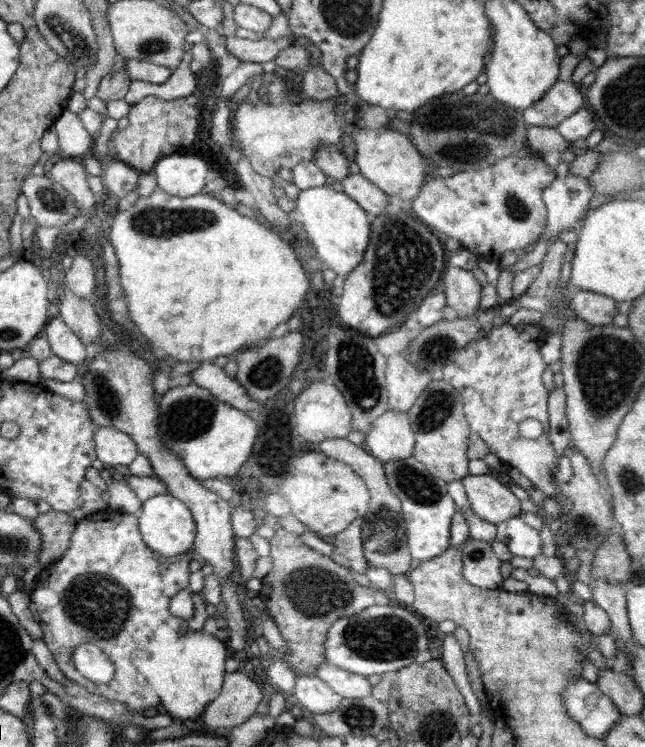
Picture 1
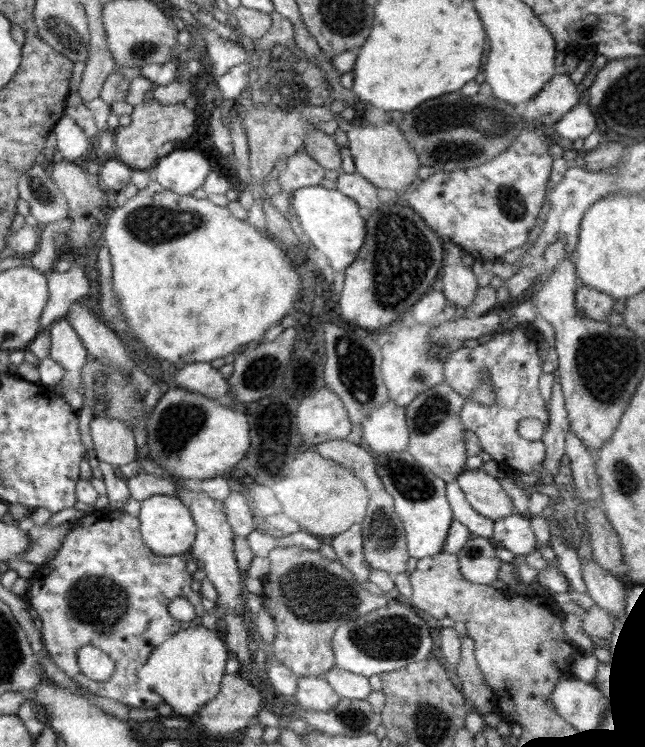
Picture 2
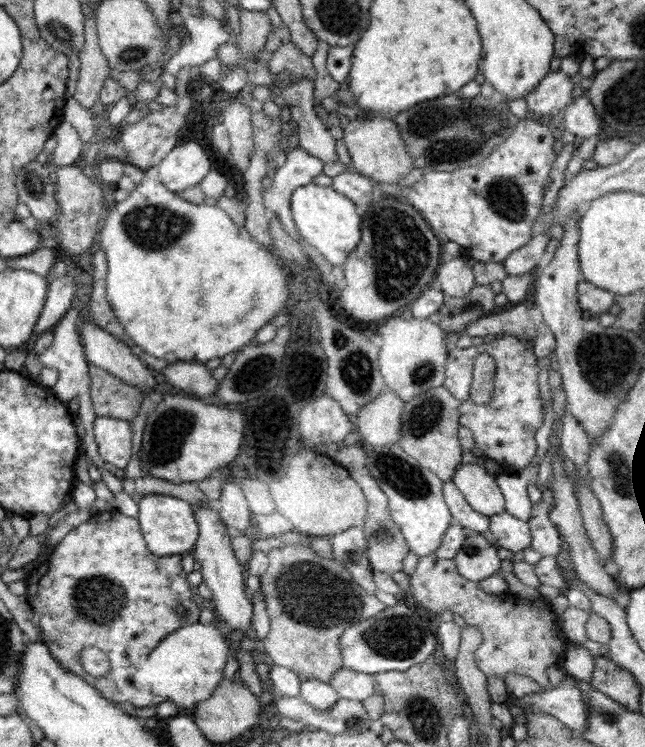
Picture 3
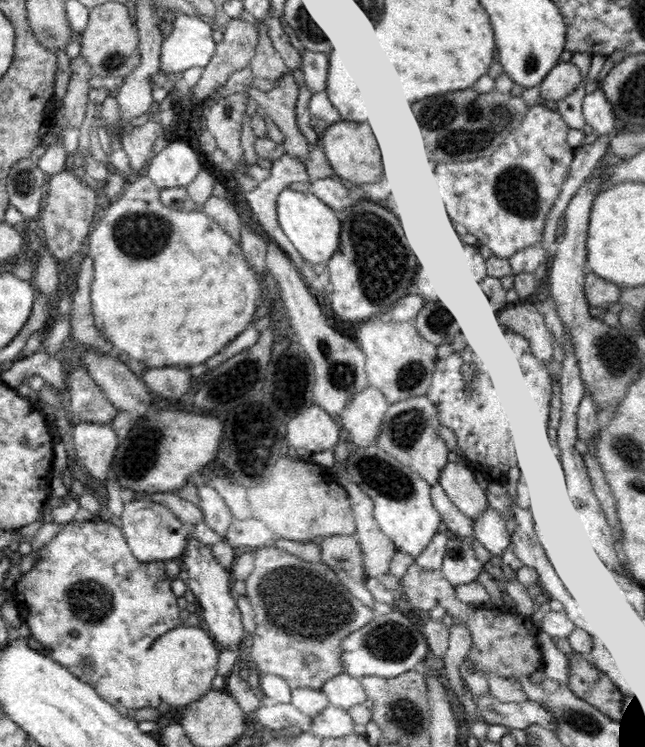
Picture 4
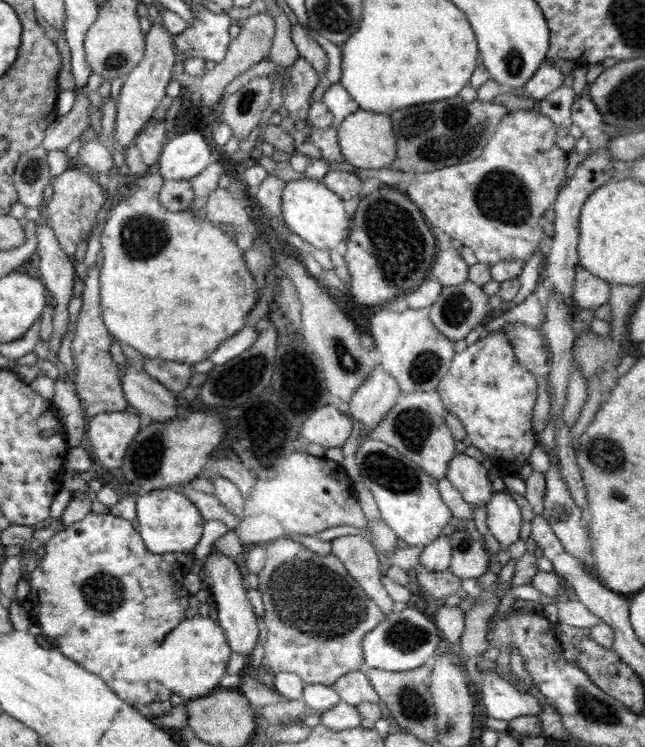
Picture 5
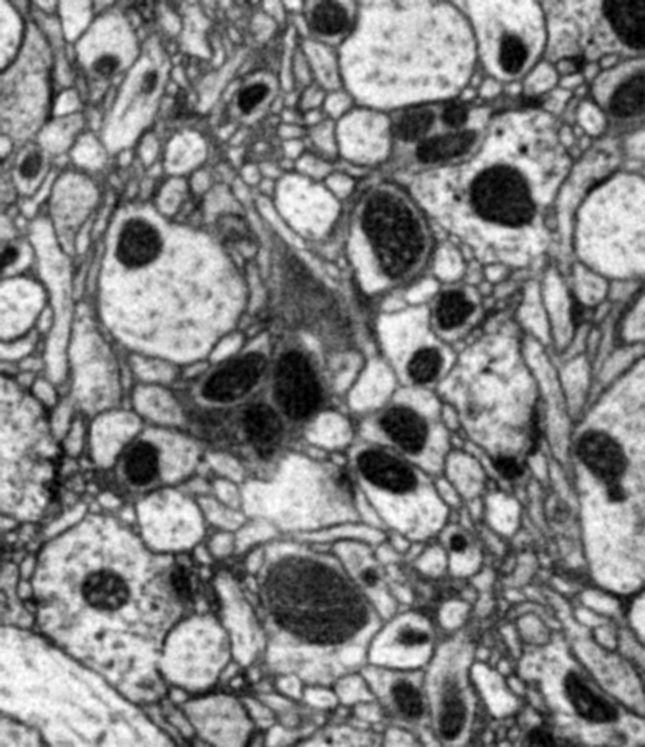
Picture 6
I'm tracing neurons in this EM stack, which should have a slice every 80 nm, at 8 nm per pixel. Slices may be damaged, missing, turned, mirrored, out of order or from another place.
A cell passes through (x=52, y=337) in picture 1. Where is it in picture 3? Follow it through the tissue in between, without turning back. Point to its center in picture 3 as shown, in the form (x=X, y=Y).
(x=67, y=355)

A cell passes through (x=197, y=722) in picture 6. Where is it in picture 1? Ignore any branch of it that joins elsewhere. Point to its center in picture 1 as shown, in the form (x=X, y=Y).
(x=240, y=700)

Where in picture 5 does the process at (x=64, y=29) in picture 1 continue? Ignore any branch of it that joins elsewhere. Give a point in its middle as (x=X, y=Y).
(x=50, y=6)

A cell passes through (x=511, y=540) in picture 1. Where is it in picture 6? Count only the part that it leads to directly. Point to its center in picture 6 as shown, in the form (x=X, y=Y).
(x=503, y=513)

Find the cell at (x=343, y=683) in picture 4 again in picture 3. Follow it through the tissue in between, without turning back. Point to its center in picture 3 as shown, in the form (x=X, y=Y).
(x=350, y=685)

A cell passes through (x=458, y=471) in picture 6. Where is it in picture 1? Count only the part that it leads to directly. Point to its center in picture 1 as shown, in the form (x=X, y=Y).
(x=494, y=501)

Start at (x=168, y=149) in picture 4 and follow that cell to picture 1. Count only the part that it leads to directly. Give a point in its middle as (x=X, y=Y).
(x=184, y=176)

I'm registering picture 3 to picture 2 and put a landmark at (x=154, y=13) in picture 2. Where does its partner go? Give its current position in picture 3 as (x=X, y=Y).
(x=154, y=13)

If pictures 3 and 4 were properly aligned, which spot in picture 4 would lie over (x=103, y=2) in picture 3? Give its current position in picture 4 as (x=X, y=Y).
(x=94, y=6)

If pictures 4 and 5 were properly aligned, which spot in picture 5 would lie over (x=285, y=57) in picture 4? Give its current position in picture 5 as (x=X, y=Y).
(x=304, y=48)

